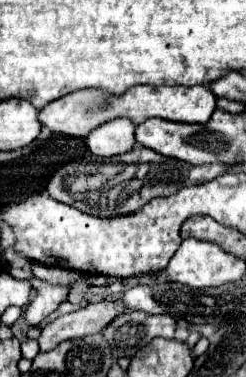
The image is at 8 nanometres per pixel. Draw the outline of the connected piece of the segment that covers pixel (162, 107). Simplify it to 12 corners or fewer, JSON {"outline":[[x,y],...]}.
{"outline":[[137,85],[123,97],[81,89],[39,121],[85,137],[117,117],[205,123],[217,97],[195,87]]}

